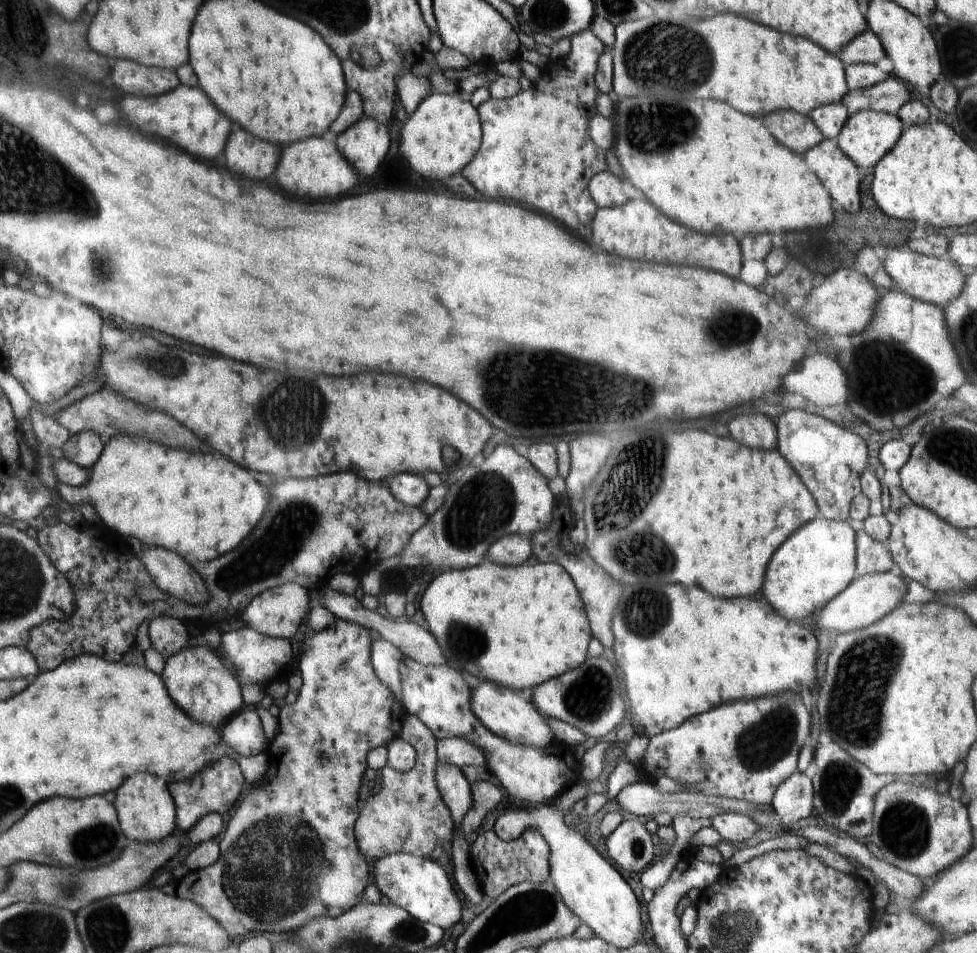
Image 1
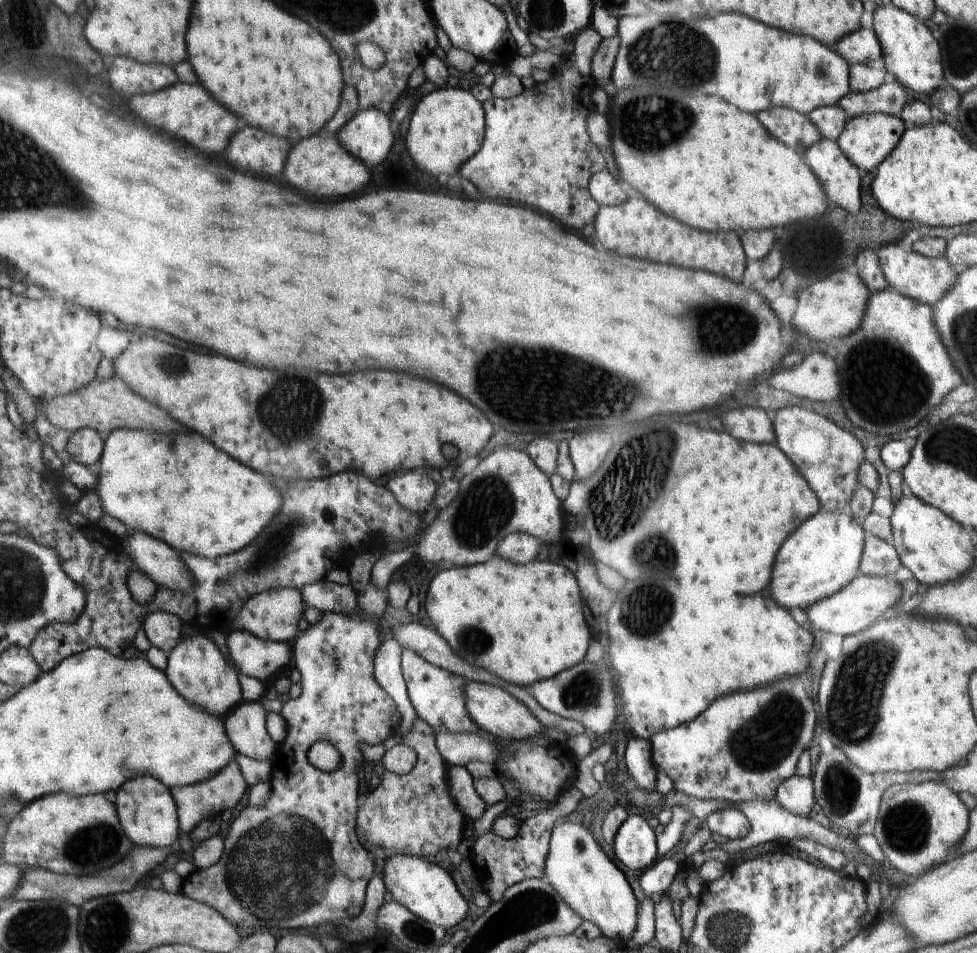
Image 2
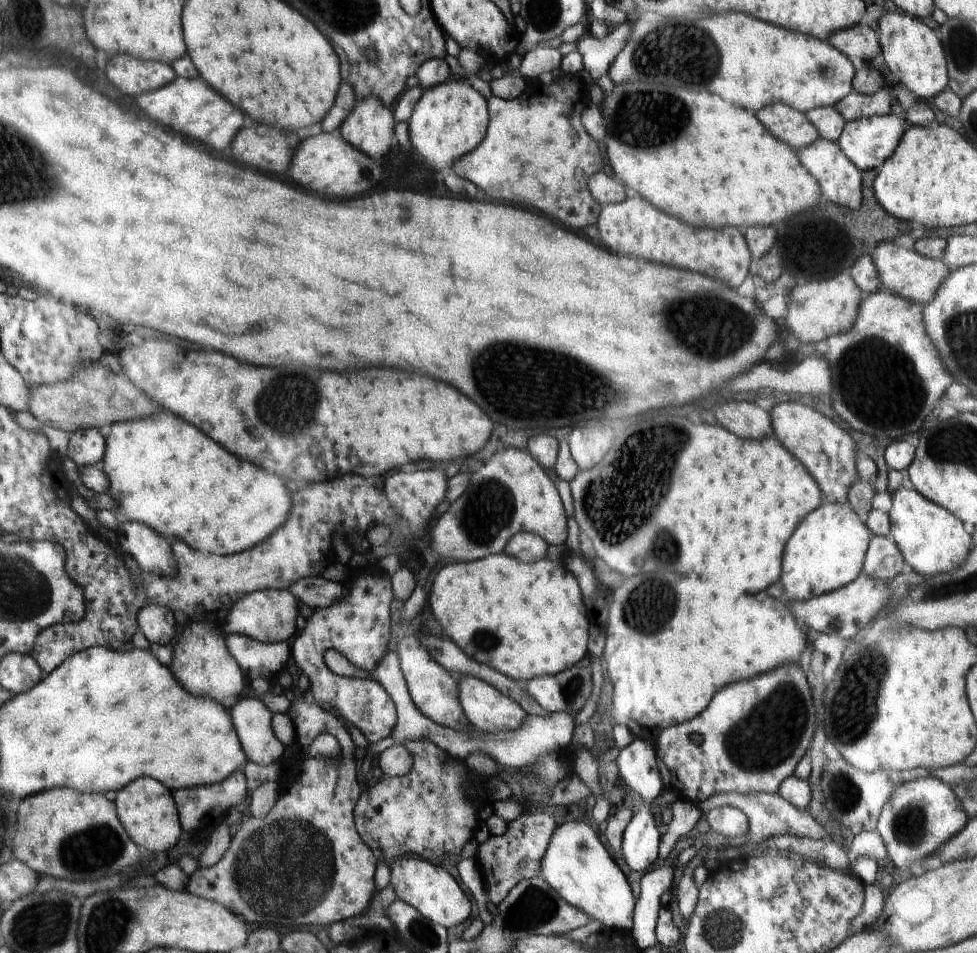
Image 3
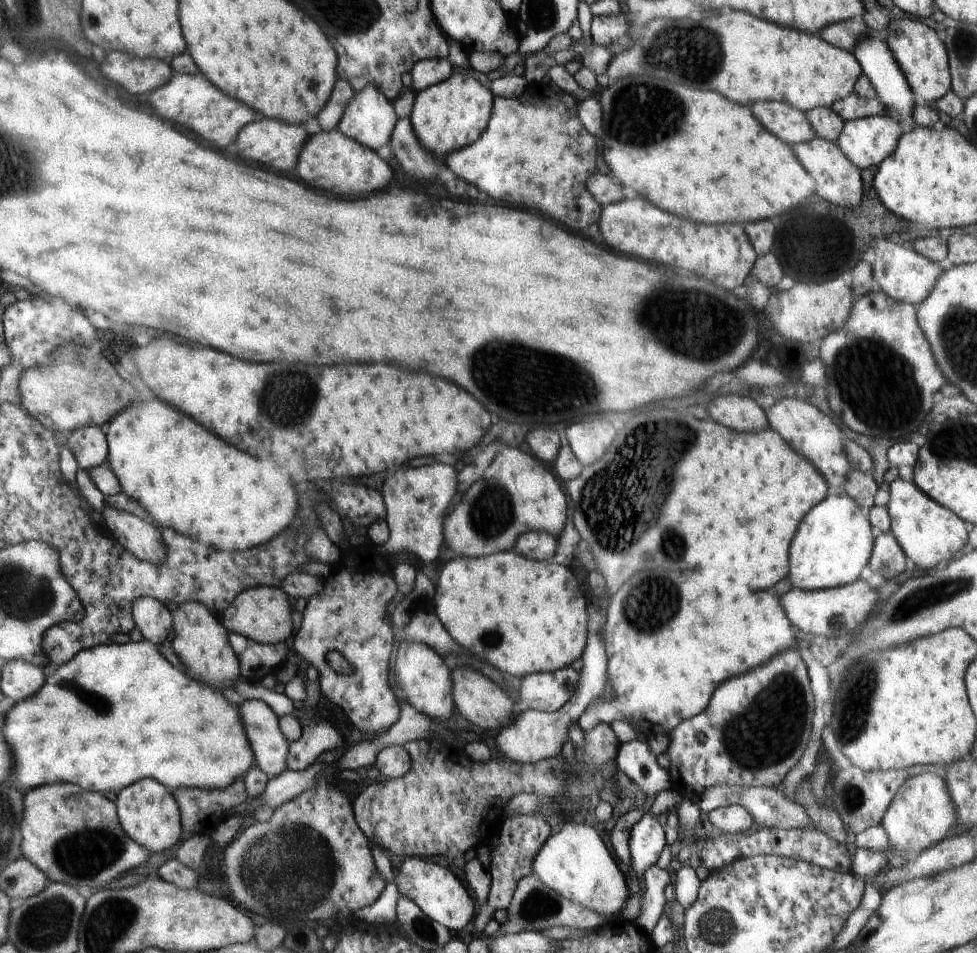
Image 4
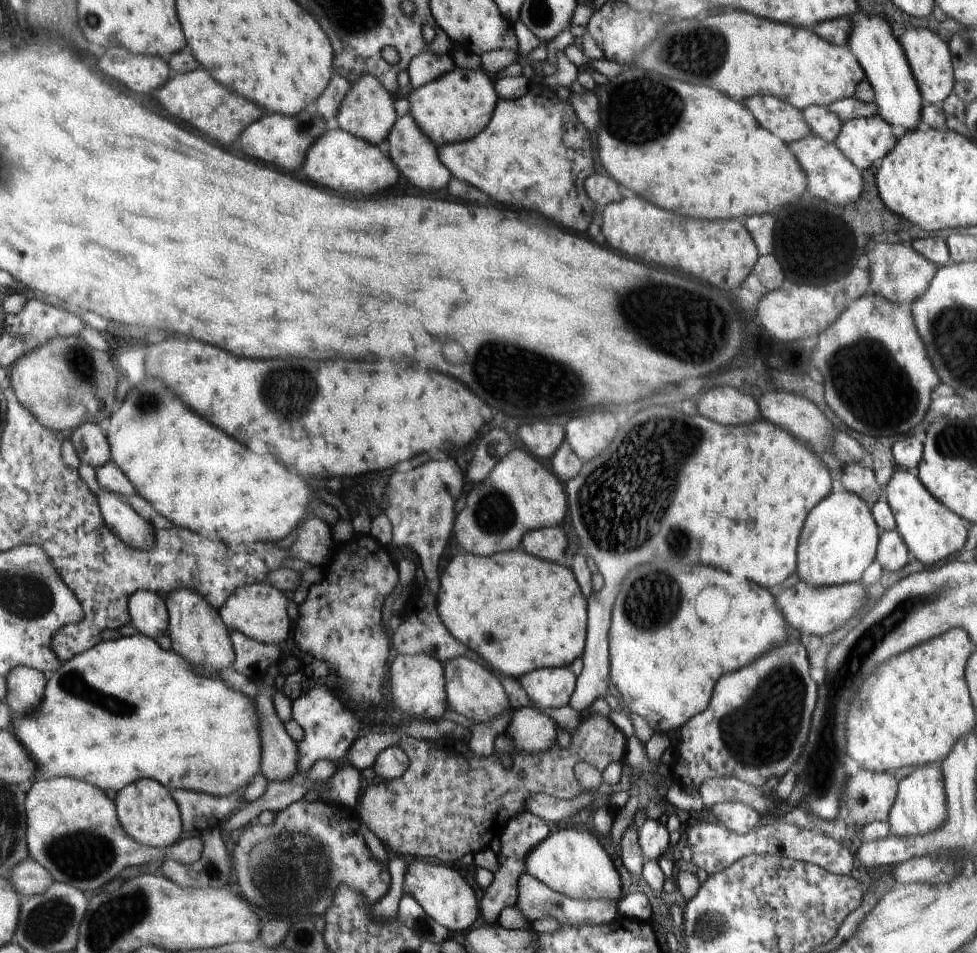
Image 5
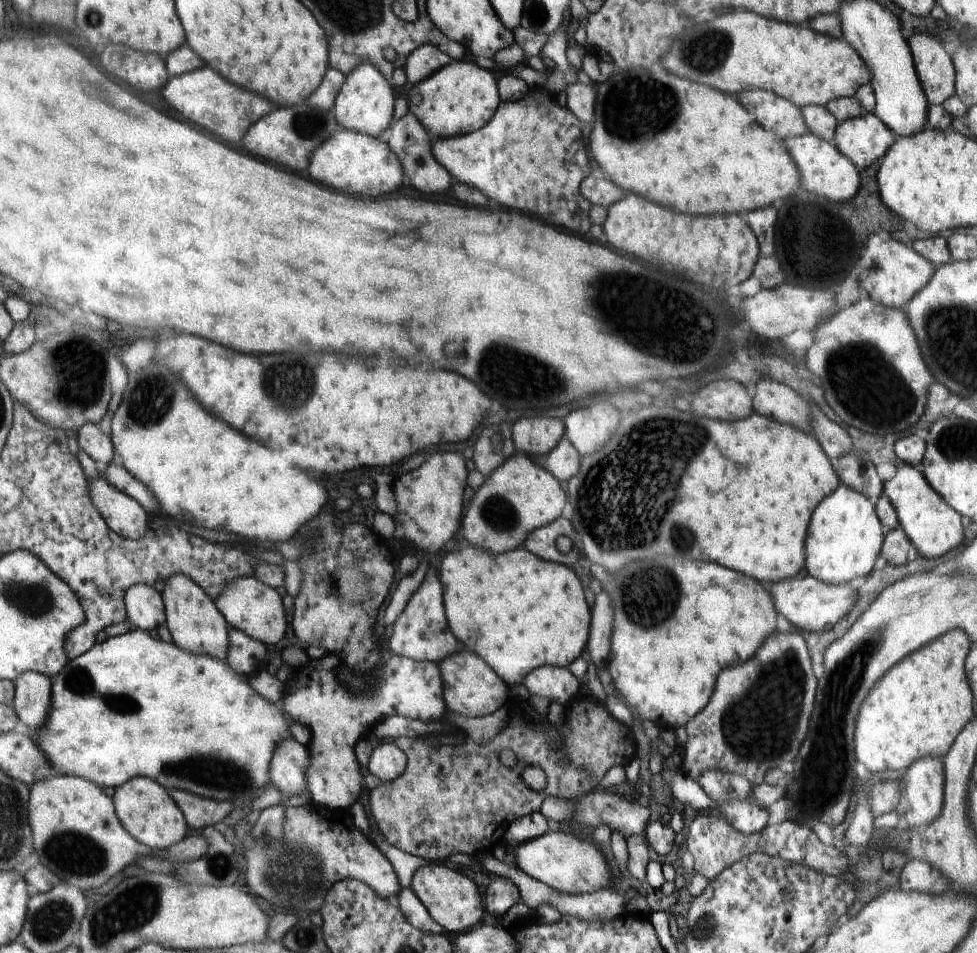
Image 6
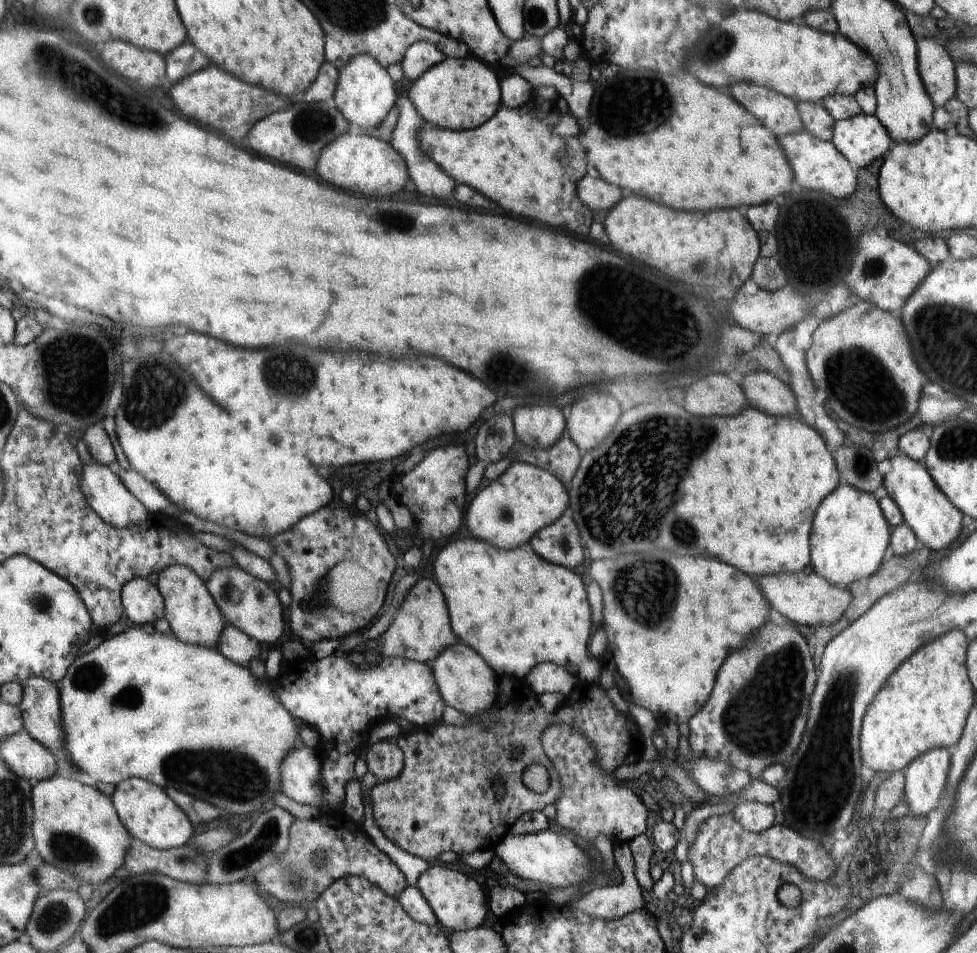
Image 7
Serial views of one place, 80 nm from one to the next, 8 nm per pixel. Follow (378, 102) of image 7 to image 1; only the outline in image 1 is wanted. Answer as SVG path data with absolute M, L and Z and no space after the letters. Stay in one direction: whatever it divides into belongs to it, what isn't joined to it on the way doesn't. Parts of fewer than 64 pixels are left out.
M362 116L336 137L335 147L360 176L372 178L390 148L390 134L384 123Z

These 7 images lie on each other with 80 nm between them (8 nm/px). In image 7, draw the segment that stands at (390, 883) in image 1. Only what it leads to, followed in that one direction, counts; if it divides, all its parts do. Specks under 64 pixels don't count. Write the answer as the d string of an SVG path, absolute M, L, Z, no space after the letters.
M438 864L428 867L419 874L416 886L429 902L439 924L450 932L478 929L488 912L488 904L482 888L472 878L466 878L463 873L454 872L450 868L442 868Z

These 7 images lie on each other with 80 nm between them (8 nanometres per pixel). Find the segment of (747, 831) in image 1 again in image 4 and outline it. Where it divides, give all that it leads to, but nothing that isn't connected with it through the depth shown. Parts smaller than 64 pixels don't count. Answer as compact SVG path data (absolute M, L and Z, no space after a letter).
M740 805L718 807L709 812L709 820L724 834L734 835L754 828L754 819L746 808Z

